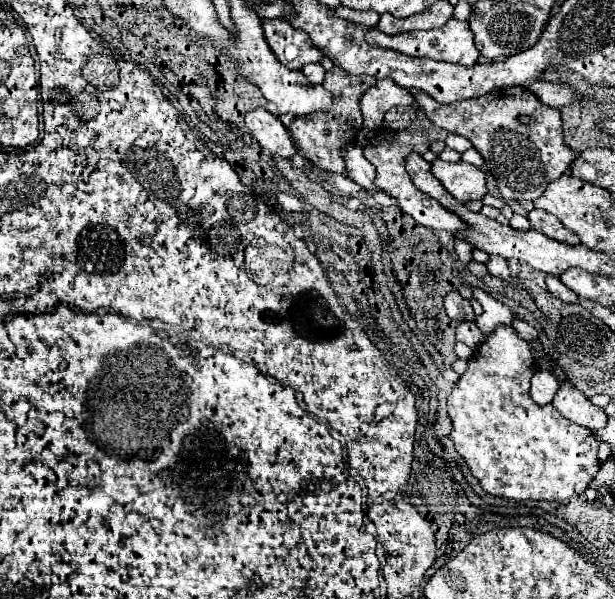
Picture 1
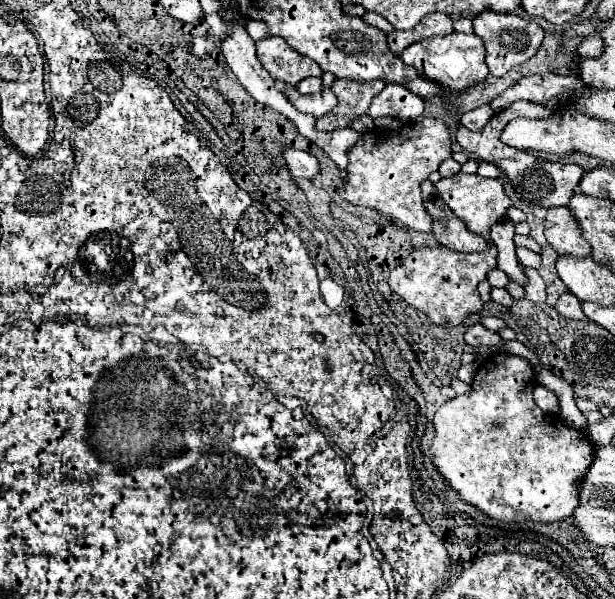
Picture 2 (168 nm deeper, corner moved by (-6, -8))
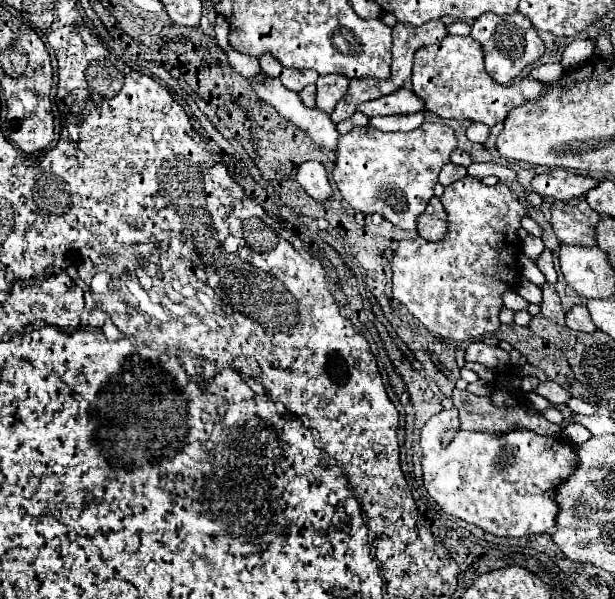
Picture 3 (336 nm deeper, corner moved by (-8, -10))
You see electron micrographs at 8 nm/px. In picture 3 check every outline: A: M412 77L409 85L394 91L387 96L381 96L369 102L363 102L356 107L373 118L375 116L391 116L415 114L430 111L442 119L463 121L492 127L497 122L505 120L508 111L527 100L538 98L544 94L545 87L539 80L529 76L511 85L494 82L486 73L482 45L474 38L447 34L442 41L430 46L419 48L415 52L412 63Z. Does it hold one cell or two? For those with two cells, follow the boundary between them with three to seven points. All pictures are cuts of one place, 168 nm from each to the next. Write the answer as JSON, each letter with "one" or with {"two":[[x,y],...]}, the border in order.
{"A":{"two":[[409,85],[411,90],[422,101],[424,110]]}}

